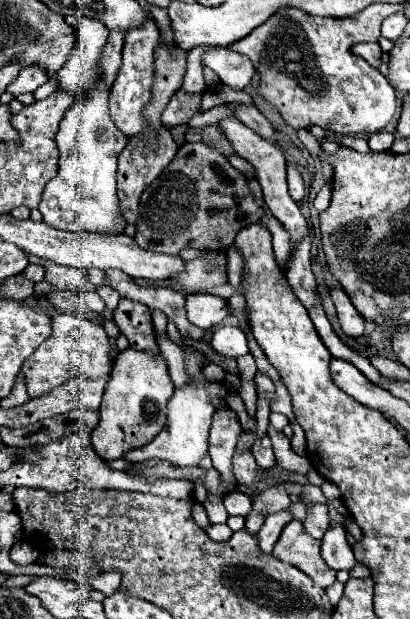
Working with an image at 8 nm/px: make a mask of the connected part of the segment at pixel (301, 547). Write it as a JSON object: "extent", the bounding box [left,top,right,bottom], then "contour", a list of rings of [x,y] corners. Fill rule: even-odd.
{"extent":[272,520,336,588],"contour":[[[292,520],[282,530],[272,554],[278,560],[284,560],[284,562],[300,568],[320,588],[328,588],[336,582],[336,572],[332,568],[328,568],[328,564],[320,556],[320,540],[312,538],[304,530],[304,524],[298,520]]]}

